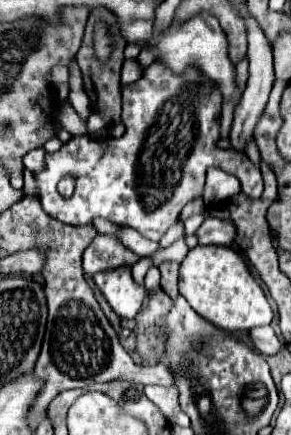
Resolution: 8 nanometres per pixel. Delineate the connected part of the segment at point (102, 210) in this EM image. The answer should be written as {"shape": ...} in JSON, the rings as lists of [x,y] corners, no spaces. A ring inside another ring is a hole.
{"shape":[[[152,62],[138,82],[121,87],[121,95],[122,122],[126,126],[122,138],[98,141],[88,136],[72,136],[70,142],[66,142],[58,152],[46,152],[44,168],[34,174],[34,182],[42,200],[42,208],[50,216],[66,224],[90,224],[94,216],[102,216],[118,226],[130,226],[144,238],[158,242],[166,234],[166,230],[178,222],[180,210],[192,198],[202,196],[206,170],[210,166],[234,174],[242,182],[242,192],[246,196],[258,198],[262,194],[262,174],[258,166],[252,164],[244,152],[238,154],[238,150],[234,148],[218,148],[216,142],[220,140],[222,96],[216,84],[206,80],[206,76],[202,76],[196,66],[188,66],[186,72],[174,74],[170,68],[166,68],[166,64]],[[66,174],[76,178],[76,190],[70,198],[62,198],[60,194],[56,194],[60,178]]]}

